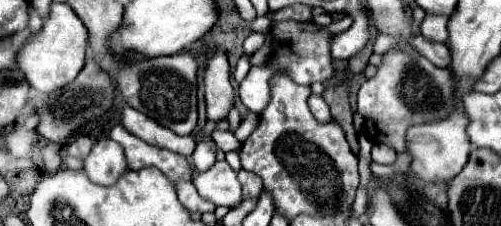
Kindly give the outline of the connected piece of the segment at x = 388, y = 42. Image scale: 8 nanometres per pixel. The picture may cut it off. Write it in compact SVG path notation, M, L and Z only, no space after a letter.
M380 34L376 39L375 39L375 44L374 44L374 50L373 53L375 54L384 54L388 52L390 49L393 49L398 45L398 41L390 36L390 35L384 35Z

